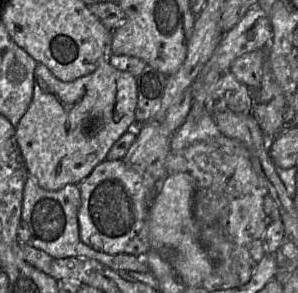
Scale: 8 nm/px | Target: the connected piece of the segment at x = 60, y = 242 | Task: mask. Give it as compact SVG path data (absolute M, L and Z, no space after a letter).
M28 175L23 189L21 220L29 227L31 244L57 259L67 257L95 259L117 272L150 270L144 256L137 257L126 253L106 254L84 244L79 236L80 206L81 194L78 184L68 184L58 191L48 191L39 186L35 177Z

